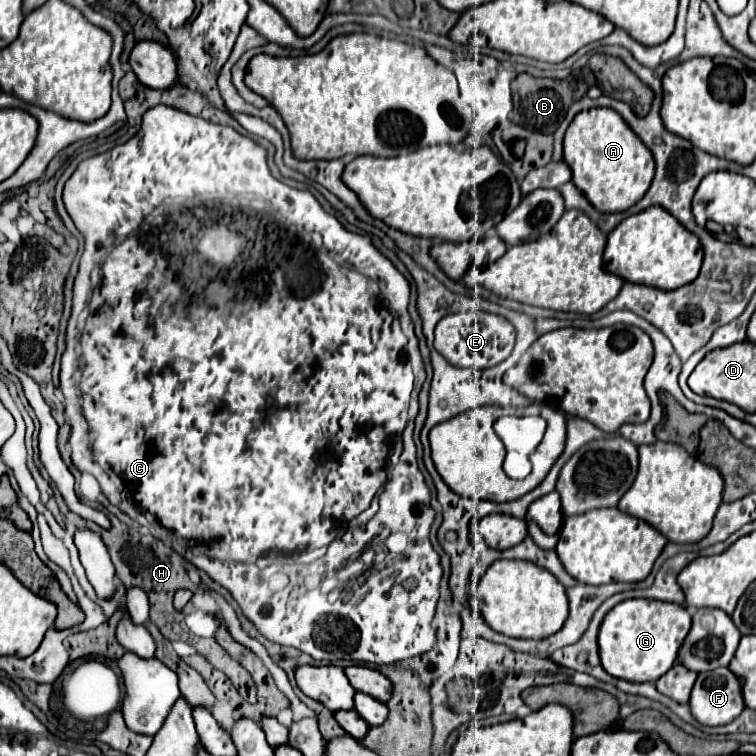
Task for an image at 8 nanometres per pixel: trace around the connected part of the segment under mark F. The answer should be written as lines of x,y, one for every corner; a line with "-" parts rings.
729,668
701,672
689,698
693,718
703,726
723,726
733,722
745,708
741,684

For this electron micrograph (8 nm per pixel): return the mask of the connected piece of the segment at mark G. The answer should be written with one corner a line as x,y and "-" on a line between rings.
625,600
613,606
599,628
599,652
601,666
613,678
633,682
659,680
677,660
679,646
691,628
691,614
685,606
657,602
657,600

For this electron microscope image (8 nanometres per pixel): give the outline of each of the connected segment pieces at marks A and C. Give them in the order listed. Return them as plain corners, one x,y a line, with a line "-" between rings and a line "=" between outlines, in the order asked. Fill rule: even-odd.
611,108
583,110
573,118
563,138
563,160
573,172
571,182
593,208
605,214
623,212
637,204
645,196
655,174
653,154
=
159,104
159,106
157,106
157,108
149,108
149,112
145,112
145,114
143,114
143,120
141,120
141,128
139,128
139,132
137,132
137,134
135,134
135,136
133,136
133,138
131,138
131,140
127,140
127,142
125,142
125,144
121,144
121,146
115,146
115,148
113,148
113,150
109,150
109,152
103,152
103,154
97,154
97,156
91,156
91,158
87,158
87,160
83,160
83,162
79,162
79,166
77,166
77,168
75,168
75,172
73,172
73,174
71,174
71,176
69,176
69,180
67,180
67,182
65,182
65,188
63,188
63,204
65,204
65,210
67,210
67,212
69,212
69,216
71,216
71,220
73,220
73,222
75,222
75,226
77,226
77,230
79,230
79,232
81,232
81,234
83,234
83,240
85,240
85,248
83,248
83,256
81,256
81,262
79,262
79,266
81,266
81,268
83,268
83,270
85,270
85,272
91,272
91,276
90,276
90,279
91,279
91,286
92,286
92,288
93,288
93,291
92,291
92,295
91,295
91,298
90,298
90,301
89,301
89,304
88,304
88,305
87,305
87,306
88,306
88,307
87,307
87,308
86,308
86,309
84,309
84,310
83,310
83,311
81,311
81,312
80,312
80,314
79,314
79,316
78,316
78,318
77,318
77,327
78,327
78,329
79,329
79,331
80,331
80,336
79,336
79,347
78,347
78,348
77,348
77,351
78,351
78,352
79,352
79,353
80,353
80,356
79,356
79,362
77,362
77,354
75,354
75,352
73,352
73,354
71,354
71,352
67,352
67,356
61,356
61,384
59,384
59,388
61,388
61,392
63,392
63,394
65,394
65,396
79,396
79,398
81,398
81,394
83,394
83,398
81,398
81,408
83,408
83,416
85,416
85,420
87,420
87,424
89,424
89,444
91,444
91,462
79,462
79,464
77,464
77,468
79,468
79,470
87,470
87,472
91,472
91,474
93,474
93,476
95,476
95,478
97,478
97,482
99,482
99,486
101,486
101,490
103,490
103,494
105,494
105,496
107,496
107,498
109,498
109,502
111,502
111,504
113,504
113,506
117,506
117,508
121,508
121,510
123,510
123,512
125,512
125,514
127,514
127,516
131,516
131,518
133,518
133,520
135,520
135,522
139,522
139,524
143,524
143,526
149,526
149,532
151,532
151,534
153,534
153,536
155,536
155,538
159,538
159,540
163,540
163,542
169,542
169,544
171,544
171,548
173,548
173,550
177,550
177,552
179,552
179,550
181,550
181,556
183,556
183,558
185,558
185,560
187,560
187,562
191,562
191,564
193,564
193,566
197,566
197,568
199,568
199,570
203,570
203,572
207,572
207,576
209,576
209,578
211,578
211,580
213,580
213,582
217,582
217,584
219,584
219,586
223,586
223,588
225,588
225,590
229,590
229,592
231,592
231,596
233,596
233,598
235,598
235,602
237,602
237,604
239,604
239,608
241,608
241,612
243,612
243,616
245,616
245,618
247,618
247,620
251,620
251,622
253,622
253,626
255,626
255,628
257,628
257,630
259,630
259,632
261,632
261,634
263,634
263,636
265,636
265,638
267,638
267,640
271,640
271,642
277,642
277,644
283,644
283,646
293,646
293,648
297,648
297,650
301,650
301,652
305,652
305,654
309,654
309,656
313,656
313,658
315,658
315,660
325,660
325,662
335,662
335,660
341,660
341,658
349,658
349,660
355,660
355,662
369,662
369,664
393,664
393,662
397,662
397,660
405,660
405,658
411,658
411,656
419,656
419,654
423,654
423,652
427,652
427,650
431,650
431,648
433,648
433,646
435,646
435,630
433,630
433,628
431,628
431,620
433,620
433,614
435,614
435,606
437,606
437,598
439,598
439,580
441,580
441,576
443,576
443,570
441,570
441,564
439,564
439,554
437,554
437,552
435,552
435,550
433,550
433,546
431,546
431,542
429,542
429,528
431,528
431,524
433,524
433,516
435,516
435,512
433,512
433,508
431,508
431,506
429,506
429,488
427,488
427,486
425,486
425,480
423,480
423,474
421,474
421,472
419,472
419,468
418,468
418,462
417,462
417,456
416,456
416,446
415,446
415,443
414,443
414,440
413,440
413,431
414,431
414,427
415,427
415,422
414,422
414,420
415,420
415,418
416,418
416,416
417,416
417,414
418,414
418,411
419,411
419,401
418,401
418,394
419,394
419,390
421,390
421,386
423,386
423,382
425,382
425,368
423,368
423,362
421,362
421,354
419,354
419,348
418,348
418,339
417,339
417,336
415,336
415,332
414,332
414,325
413,325
413,322
411,322
411,318
409,318
409,312
407,312
407,304
409,304
409,292
411,292
411,290
409,290
409,282
407,282
407,280
405,280
405,276
403,276
403,274
401,274
401,272
399,272
399,270
397,270
397,268
395,268
395,266
393,266
393,264
391,264
391,262
389,262
389,260
387,260
387,258
385,258
385,256
383,256
383,254
381,254
381,252
379,252
379,250
377,250
377,248
375,248
375,246
373,246
373,244
371,244
371,240
369,240
369,236
361,236
361,234
355,234
355,232
347,232
347,230
345,230
345,228
343,228
343,226
341,226
341,224
339,224
339,220
337,220
337,218
335,218
335,216
331,216
331,214
327,214
327,212
325,212
325,210
323,210
323,207
322,207
322,206
321,206
321,204
320,204
320,203
319,203
319,202
318,202
318,201
317,201
317,199
316,199
316,198
315,198
315,196
313,196
313,194
311,194
311,192
309,192
309,190
297,190
297,188
291,188
291,186
287,186
287,184
283,184
283,182
279,182
279,178
273,178
273,174
271,174
271,168
269,168
269,160
267,160
267,150
265,150
265,148
261,148
261,144
259,144
259,142
257,142
257,140
259,140
259,138
261,138
261,136
257,136
257,135
256,135
256,134
251,134
251,133
250,133
250,135
249,135
249,134
248,134
248,132
247,132
247,131
244,131
244,129
243,129
243,132
235,132
235,130
233,130
233,128
231,128
231,126
225,126
225,125
222,125
222,126
221,126
221,124
213,124
213,122
207,122
207,120
203,120
203,118
193,118
193,116
189,116
189,114
187,114
187,112
181,112
181,110
177,110
177,108
169,108
169,106
163,106
163,104
-
161,170
169,170
169,186
161,186
161,190
165,190
165,192
159,192
159,184
157,184
157,180
159,180
159,178
163,178
163,184
165,184
165,178
167,178
167,176
159,176
159,174
157,174
157,172
161,172
-
153,208
155,208
155,216
151,216
151,218
147,218
147,220
143,220
143,216
145,216
145,214
149,214
149,212
151,212
151,210
153,210
-
261,214
264,214
264,216
266,216
266,217
269,217
269,216
270,216
270,220
272,220
272,222
273,222
273,221
274,221
274,220
275,220
275,221
276,221
276,220
277,220
277,228
275,228
275,232
273,232
273,234
271,234
271,236
269,236
269,234
267,234
267,236
263,236
263,226
261,226
261,232
257,232
257,228
255,228
255,232
253,232
253,216
261,216
-
295,224
299,224
299,226
303,226
303,228
304,228
304,229
305,229
305,230
307,230
307,231
313,231
313,232
317,232
317,234
321,234
321,236
317,236
317,238
315,238
315,236
311,236
311,232
305,232
305,230
303,230
303,228
299,228
299,226
295,226
-
133,230
137,230
137,232
135,232
135,234
133,234
133,236
129,236
129,237
128,237
128,238
126,238
126,239
125,239
125,242
121,242
121,244
119,244
119,245
118,245
118,246
113,246
113,242
115,242
115,238
117,238
117,236
125,236
125,234
129,234
129,232
133,232
-
319,238
323,238
323,244
319,244
319,246
317,246
317,240
319,240
-
325,249
327,249
327,250
329,250
329,254
331,254
331,256
333,256
333,260
337,260
337,264
345,264
345,266
349,266
349,268
353,268
353,270
357,270
357,272
349,272
349,268
341,268
341,266
337,266
337,264
327,264
327,262
329,262
329,260
325,260
-
171,260
185,260
185,264
181,264
181,272
177,272
177,268
171,268
-
95,268
98,268
98,269
99,269
99,276
96,276
96,274
94,274
94,269
95,269
-
381,294
383,294
383,296
385,296
385,298
389,298
389,300
391,300
391,308
397,308
397,314
398,314
398,318
399,318
399,320
395,320
395,318
393,318
393,316
391,316
391,310
389,310
389,304
387,304
387,300
385,300
385,298
383,298
383,296
381,296
-
401,432
403,432
403,433
402,433
402,439
403,439
403,452
402,452
402,454
401,454
401,456
400,456
400,458
399,458
399,462
397,462
397,464
395,464
395,468
393,468
393,472
391,472
391,480
389,480
389,482
387,482
387,484
385,484
385,488
383,488
383,494
381,494
381,496
379,496
379,510
377,510
377,514
375,514
375,518
377,518
377,520
379,520
379,522
381,522
381,524
383,524
383,526
385,526
385,528
388,528
388,532
390,532
390,534
389,534
389,536
388,536
388,538
387,538
387,539
386,539
386,540
384,540
384,545
385,545
385,546
386,546
386,548
397,548
397,532
405,532
405,534
407,534
407,536
409,536
409,544
407,544
407,548
405,548
405,550
403,550
403,552
401,552
401,554
399,554
399,556
397,556
397,551
396,551
396,552
394,552
394,551
393,551
393,550
394,550
394,549
391,549
391,550
392,550
392,551
391,551
391,552
390,552
390,555
389,555
389,556
388,556
388,559
389,559
389,563
388,563
388,565
387,565
387,568
383,568
383,569
381,569
381,570
376,570
376,569
373,569
373,571
371,571
371,572
370,572
370,576
369,576
369,578
367,578
367,580
366,580
366,581
365,581
365,583
364,583
364,584
363,584
363,585
362,585
362,586
361,586
361,587
360,587
360,588
359,588
359,589
358,589
358,590
353,590
353,592
351,592
351,596
349,596
349,598
347,598
347,600
345,600
345,598
339,598
339,600
337,600
337,602
329,602
329,600
327,600
327,596
342,596
342,595
345,595
345,594
347,594
347,588
346,588
346,585
347,585
347,582
346,582
346,583
343,583
343,584
341,584
341,585
339,585
339,586
338,586
338,588
336,588
336,587
335,587
335,586
334,586
334,585
333,585
333,584
334,584
334,583
322,583
322,581
323,581
323,579
325,579
325,578
326,578
326,576
327,576
327,574
329,574
329,575
330,575
330,574
333,574
333,575
336,575
336,574
337,574
337,572
338,572
338,571
336,571
336,572
334,572
334,573
332,573
332,571
331,571
331,570
334,570
334,568
333,568
333,567
332,567
332,566
331,566
331,565
329,565
329,562
328,562
328,563
327,563
327,562
326,562
326,561
325,561
325,559
324,559
324,556
323,556
323,557
321,557
321,558
320,558
320,559
318,559
318,560
316,560
316,561
314,561
314,562
312,562
312,563
311,563
311,564
309,564
309,565
308,565
308,566
306,566
306,573
305,573
305,568
299,568
299,566
298,566
298,565
293,565
293,564
291,564
291,565
288,565
288,564
287,564
287,563
285,563
285,562
286,562
286,560
288,560
288,559
287,559
287,558
283,558
283,556
282,556
282,557
281,557
281,558
279,558
279,552
281,552
281,553
283,553
283,554
284,554
284,555
285,555
285,556
286,556
286,554
288,554
288,553
293,553
293,552
299,552
299,553
300,553
300,552
311,552
311,551
313,551
313,550
316,550
316,549
319,549
319,548
324,548
324,547
326,547
326,548
327,548
327,549
328,549
328,546
329,546
329,544
330,544
330,543
331,543
331,542
332,542
332,541
333,541
333,540
334,540
334,539
336,539
336,538
340,538
340,537
341,537
341,536
342,536
342,535
343,535
343,533
342,533
342,532
344,532
344,529
343,529
343,528
342,528
342,527
341,527
341,530
340,530
340,529
339,529
339,528
337,528
337,526
339,526
339,524
341,524
341,522
349,522
349,520
353,520
353,518
355,518
355,516
359,516
359,514
361,514
361,512
363,512
363,510
367,510
367,508
369,508
369,504
371,504
371,500
373,500
373,496
375,496
375,494
377,494
377,490
379,490
379,488
381,488
381,486
383,486
383,480
373,480
373,482
371,482
371,478
369,478
369,476
371,476
371,474
375,474
375,476
377,476
377,478
381,478
381,476
385,476
385,480
387,480
387,474
385,474
385,470
383,470
383,468
375,468
375,456
387,456
387,458
389,458
389,448
391,448
391,442
393,442
393,436
395,436
395,434
401,434
-
329,440
353,440
353,442
347,442
347,452
341,452
341,454
335,454
335,458
337,458
337,460
335,460
335,462
333,462
333,464
317,464
317,460
315,460
315,459
314,459
314,458
316,458
316,456
317,456
317,454
318,454
318,452
321,452
321,453
323,453
323,448
329,448
-
275,570
283,570
283,572
285,572
285,574
287,574
287,576
289,576
289,582
287,582
287,586
283,586
283,588
275,588
275,586
271,586
271,584
269,584
269,576
271,576
271,574
273,574
273,572
275,572

